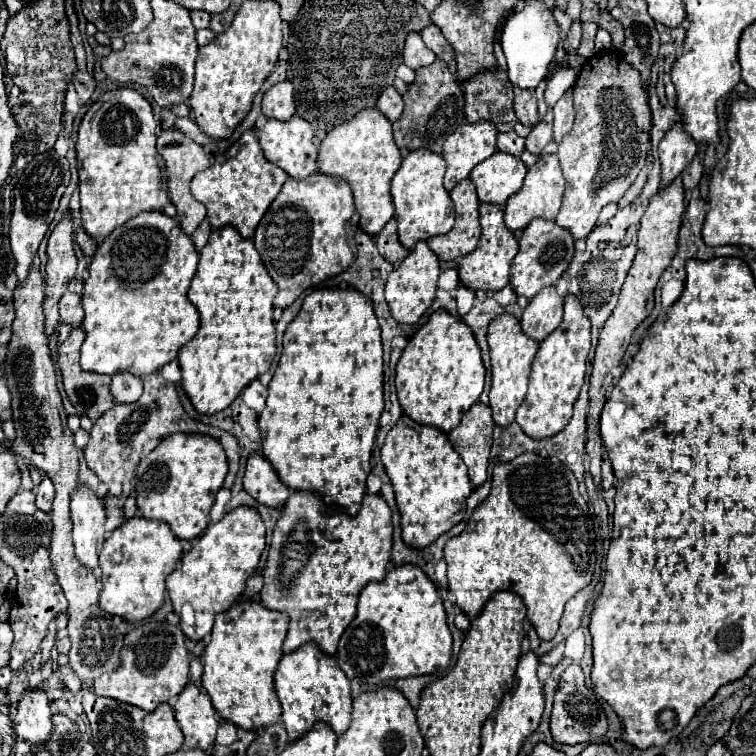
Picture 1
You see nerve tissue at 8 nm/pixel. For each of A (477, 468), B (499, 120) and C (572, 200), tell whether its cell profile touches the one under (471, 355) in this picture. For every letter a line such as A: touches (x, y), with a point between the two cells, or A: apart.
A: touches (461, 417)
B: apart
C: apart

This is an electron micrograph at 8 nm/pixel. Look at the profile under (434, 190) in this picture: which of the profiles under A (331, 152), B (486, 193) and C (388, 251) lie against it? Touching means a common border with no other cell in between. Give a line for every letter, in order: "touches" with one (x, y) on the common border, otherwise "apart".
A: touches (390, 189)
B: apart
C: touches (397, 235)

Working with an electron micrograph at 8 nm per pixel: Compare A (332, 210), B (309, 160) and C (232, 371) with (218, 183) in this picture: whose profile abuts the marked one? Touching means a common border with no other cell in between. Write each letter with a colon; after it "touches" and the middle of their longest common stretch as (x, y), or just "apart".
A: touches (268, 207)
B: touches (266, 157)
C: touches (235, 229)

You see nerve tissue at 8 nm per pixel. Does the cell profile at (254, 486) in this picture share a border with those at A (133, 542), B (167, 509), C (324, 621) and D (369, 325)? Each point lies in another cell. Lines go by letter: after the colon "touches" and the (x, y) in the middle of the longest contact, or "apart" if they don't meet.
A: apart
B: apart
C: touches (286, 501)
D: touches (275, 471)

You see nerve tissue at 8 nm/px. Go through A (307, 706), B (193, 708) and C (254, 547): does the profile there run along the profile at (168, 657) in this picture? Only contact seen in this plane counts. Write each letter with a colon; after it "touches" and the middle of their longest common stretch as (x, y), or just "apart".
A: apart
B: touches (180, 693)
C: touches (183, 633)

